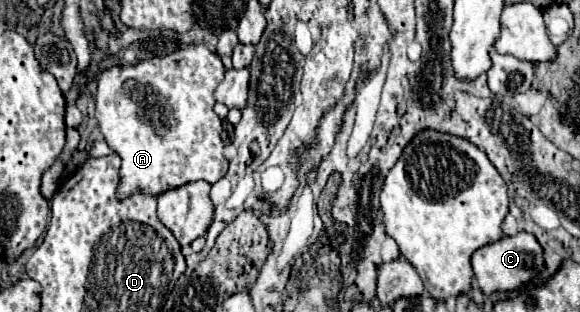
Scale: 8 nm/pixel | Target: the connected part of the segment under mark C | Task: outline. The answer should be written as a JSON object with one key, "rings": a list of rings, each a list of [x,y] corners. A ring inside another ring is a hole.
{"rings":[[[518,232],[516,236],[504,236],[488,246],[478,248],[472,254],[472,268],[474,276],[478,280],[480,290],[490,296],[494,292],[510,292],[520,288],[524,282],[528,282],[540,268],[542,268],[542,246],[538,240],[528,232]]]}

